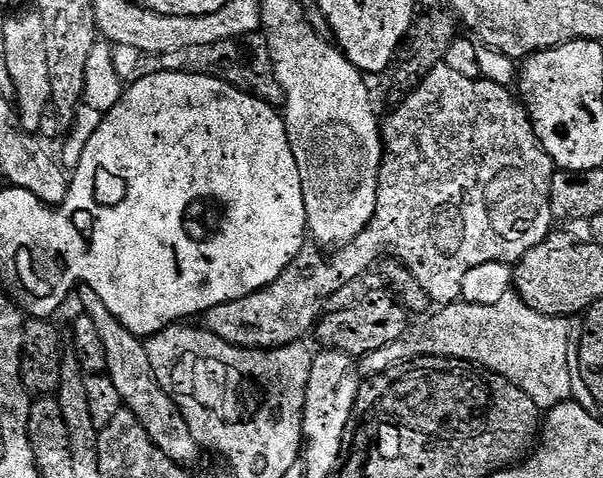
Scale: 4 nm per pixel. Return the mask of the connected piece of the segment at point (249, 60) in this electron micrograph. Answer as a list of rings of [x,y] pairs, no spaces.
[[[237,39],[217,41],[217,45],[196,45],[194,49],[181,49],[177,53],[165,53],[161,56],[161,67],[164,71],[188,71],[190,75],[211,75],[226,83],[240,87],[264,99],[272,107],[284,106],[283,87],[275,76],[275,67],[271,63],[271,50],[262,42],[243,42]]]

